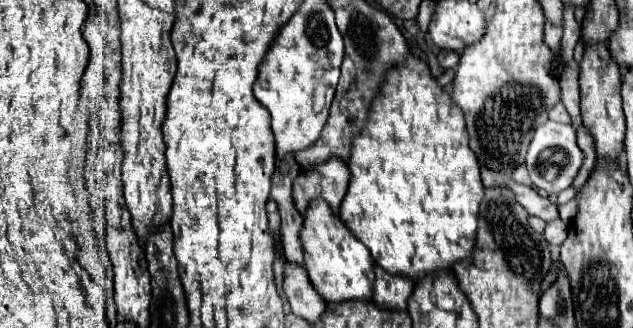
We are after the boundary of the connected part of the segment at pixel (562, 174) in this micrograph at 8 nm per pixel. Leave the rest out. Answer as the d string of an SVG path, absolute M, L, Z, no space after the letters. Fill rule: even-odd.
M548 120L546 124L536 128L536 134L534 134L528 154L526 154L526 166L528 166L534 186L544 188L548 194L558 194L558 192L570 188L578 174L578 168L582 166L582 160L584 160L584 154L576 146L574 128L570 124L560 124L554 120Z

